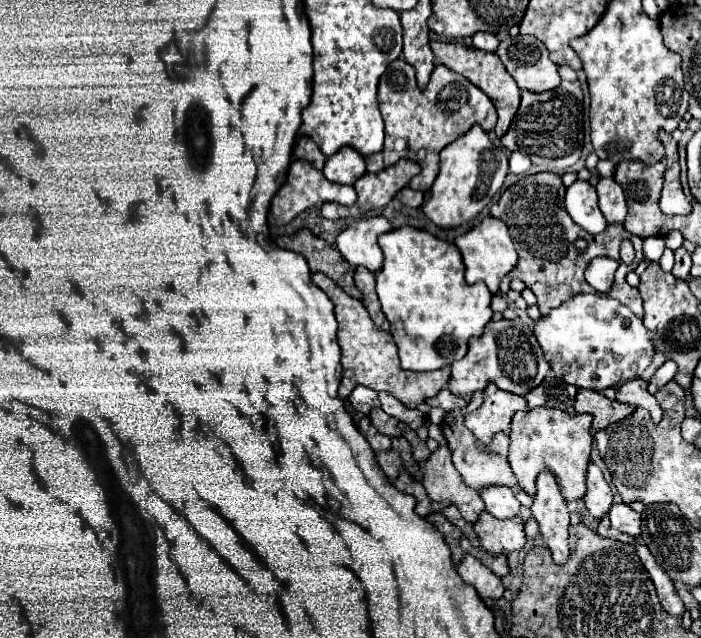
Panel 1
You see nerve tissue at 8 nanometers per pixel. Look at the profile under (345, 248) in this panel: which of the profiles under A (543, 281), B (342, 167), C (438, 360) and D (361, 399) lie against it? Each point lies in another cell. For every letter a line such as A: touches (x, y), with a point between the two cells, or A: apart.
A: apart
B: apart
C: touches (381, 250)
D: apart

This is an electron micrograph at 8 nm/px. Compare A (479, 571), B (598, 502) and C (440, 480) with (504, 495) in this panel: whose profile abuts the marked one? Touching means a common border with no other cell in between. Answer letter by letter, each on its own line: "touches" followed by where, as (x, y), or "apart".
A: apart
B: apart
C: touches (482, 499)

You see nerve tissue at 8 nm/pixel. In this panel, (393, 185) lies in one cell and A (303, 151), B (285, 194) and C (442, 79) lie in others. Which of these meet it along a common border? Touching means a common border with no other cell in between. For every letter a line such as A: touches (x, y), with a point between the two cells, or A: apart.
A: apart
B: touches (343, 204)
C: touches (410, 160)

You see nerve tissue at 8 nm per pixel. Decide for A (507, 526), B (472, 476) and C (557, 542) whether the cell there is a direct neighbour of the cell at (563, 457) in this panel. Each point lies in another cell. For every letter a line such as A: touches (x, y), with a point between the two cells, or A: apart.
A: apart
B: touches (513, 473)
C: touches (555, 479)

